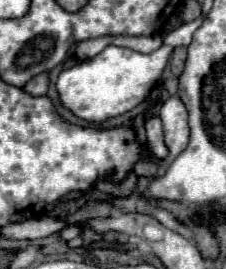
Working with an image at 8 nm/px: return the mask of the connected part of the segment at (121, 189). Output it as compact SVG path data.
M129 173L127 179L121 181L121 183L99 181L97 183L97 189L103 191L103 193L109 193L109 195L115 195L115 197L129 197L135 191L135 185L137 185L137 175L135 173Z

